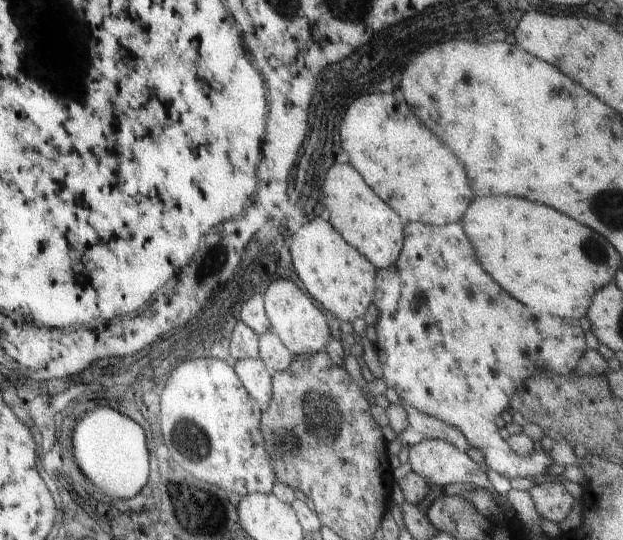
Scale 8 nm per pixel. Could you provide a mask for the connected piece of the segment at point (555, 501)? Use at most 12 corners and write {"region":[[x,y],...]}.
{"region":[[558,482],[527,492],[535,512],[552,523],[564,519],[572,496]]}

